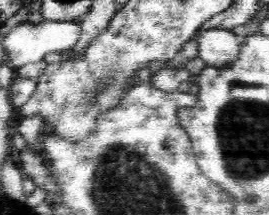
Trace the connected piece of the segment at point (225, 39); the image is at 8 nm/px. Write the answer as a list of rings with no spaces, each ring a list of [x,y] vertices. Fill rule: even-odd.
[[[207,29],[198,38],[198,57],[221,68],[237,59],[243,38],[227,29]]]

